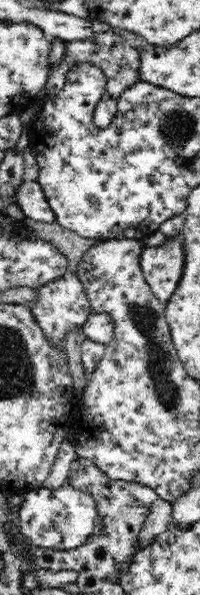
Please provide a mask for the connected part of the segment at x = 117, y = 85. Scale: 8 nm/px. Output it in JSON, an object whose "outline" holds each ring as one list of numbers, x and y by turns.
{"outline":[[110,28,108,32,95,32,90,40,72,40,66,43,66,56,62,57,60,64,53,65,49,69,49,77,47,80,49,96,55,95,59,90,62,90,64,84,68,80,67,74,76,67,77,64,90,62,94,66,101,68,107,76,105,91,96,106,92,119,94,126,98,129,103,129,111,126,117,113,118,96,126,90,134,87,136,83,141,83,142,77,139,71,139,55,140,51,129,46,129,44,118,35,117,30]]}

